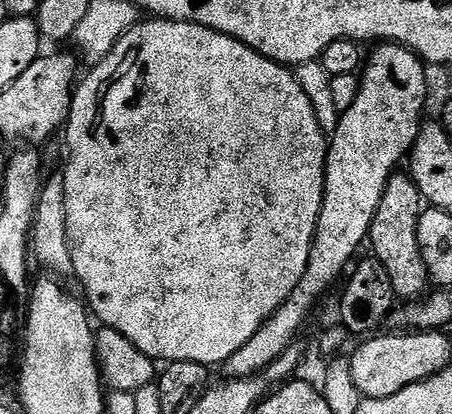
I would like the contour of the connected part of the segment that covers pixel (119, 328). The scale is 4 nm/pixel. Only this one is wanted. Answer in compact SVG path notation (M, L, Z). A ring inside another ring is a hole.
M149 18L144 22L139 22L131 29L126 36L112 48L98 64L92 65L88 69L89 73L84 73L83 79L76 85L73 94L73 103L69 105L69 119L63 125L65 132L65 178L64 203L65 203L65 234L67 242L67 260L73 263L73 272L77 275L77 280L81 283L81 288L85 291L83 295L84 303L88 311L94 317L101 319L100 323L106 328L113 328L123 338L127 338L143 354L147 354L154 362L172 362L182 360L183 362L199 362L206 366L224 365L225 361L243 346L257 333L266 320L270 320L283 306L283 302L289 297L299 282L307 268L309 261L309 251L313 245L313 235L317 229L317 218L321 213L321 199L325 193L325 150L327 147L326 133L321 131L319 122L313 114L313 108L309 100L303 94L296 75L286 65L277 64L274 60L268 60L255 50L251 50L245 44L240 44L238 40L233 40L230 36L225 36L222 32L216 32L210 28L204 28L198 24L188 24L178 20L163 20L160 18Z

